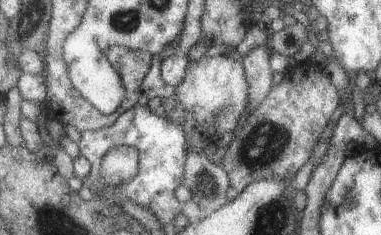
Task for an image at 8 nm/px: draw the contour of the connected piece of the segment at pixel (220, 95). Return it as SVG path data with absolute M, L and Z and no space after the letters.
M201 56L186 66L185 76L175 87L173 98L193 114L195 122L211 124L212 134L233 131L239 114L245 110L249 86L241 63L229 56Z

